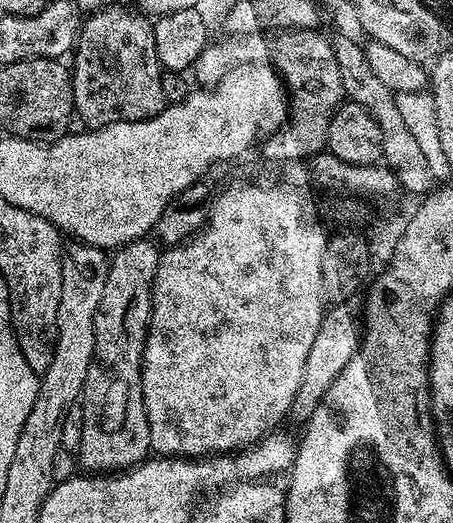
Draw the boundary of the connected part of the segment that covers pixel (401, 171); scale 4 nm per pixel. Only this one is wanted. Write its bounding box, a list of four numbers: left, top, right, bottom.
[332,36,435,196]

